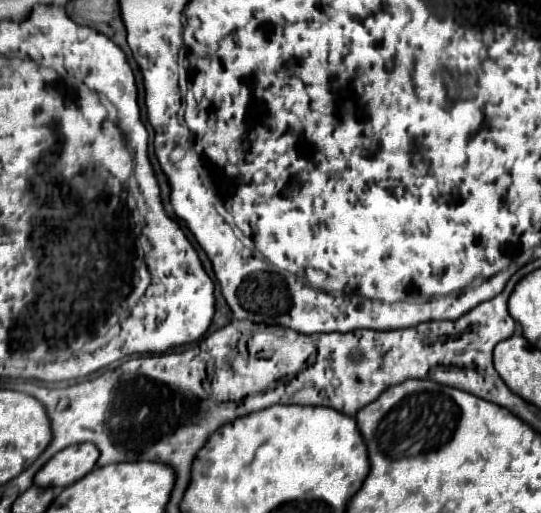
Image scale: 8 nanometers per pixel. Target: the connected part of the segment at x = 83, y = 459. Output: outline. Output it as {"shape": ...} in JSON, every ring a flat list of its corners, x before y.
{"shape":[[72,444,52,456,50,462,38,470,34,484,42,488,66,488,84,478,96,466,98,456,100,450,94,444]]}

